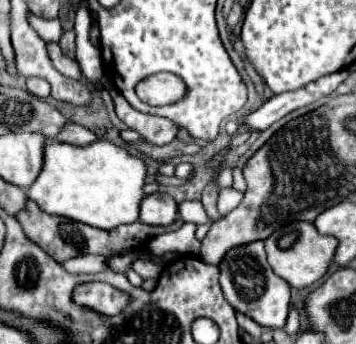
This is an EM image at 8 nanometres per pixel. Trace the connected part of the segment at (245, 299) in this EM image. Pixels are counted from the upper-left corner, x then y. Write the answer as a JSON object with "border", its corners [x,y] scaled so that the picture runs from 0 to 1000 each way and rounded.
{"border":[[[705,703],[688,715],[666,715],[643,727],[643,738],[615,767],[621,779],[621,843],[632,855],[632,872],[666,901],[711,924],[722,942],[750,953],[795,953],[812,907],[812,866],[817,837],[806,820],[795,820],[784,802],[767,797],[761,773],[744,750],[739,703]]]}

